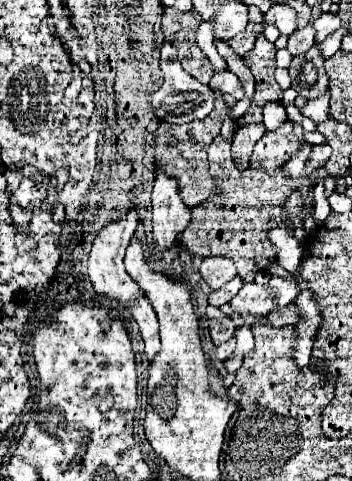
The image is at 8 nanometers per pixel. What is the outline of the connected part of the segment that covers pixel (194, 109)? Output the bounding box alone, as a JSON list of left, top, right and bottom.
[154,44,214,124]

